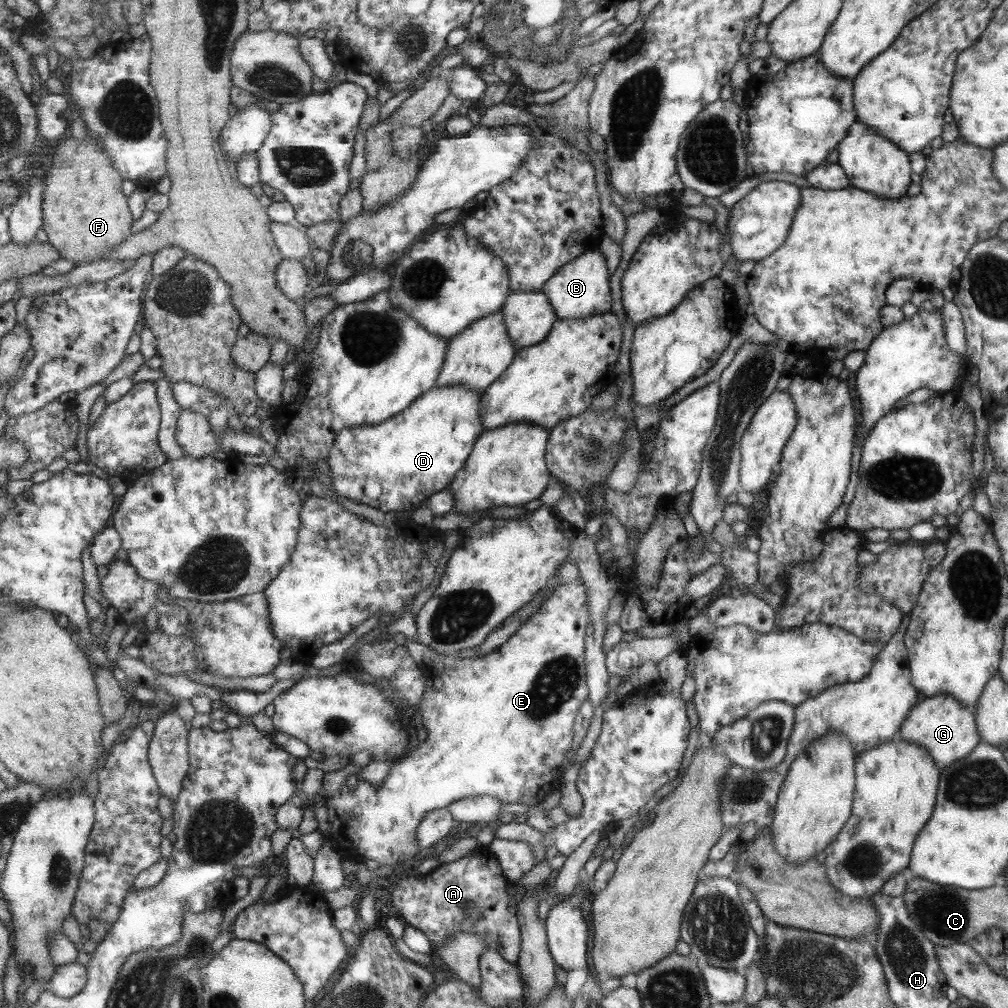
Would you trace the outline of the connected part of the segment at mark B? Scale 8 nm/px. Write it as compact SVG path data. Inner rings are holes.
M597 249L584 252L570 263L559 268L557 274L547 280L540 290L549 300L559 319L581 319L591 315L609 312L609 274L603 254Z

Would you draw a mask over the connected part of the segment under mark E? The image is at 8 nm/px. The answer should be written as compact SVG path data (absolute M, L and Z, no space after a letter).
M580 576L571 583L564 583L554 588L551 596L521 626L497 649L481 657L460 658L451 655L444 655L433 650L430 646L419 641L408 639L407 648L410 656L418 661L423 669L426 682L426 695L421 707L421 716L418 723L427 731L427 739L418 745L411 753L401 758L393 764L390 775L383 781L383 784L376 786L364 778L358 779L357 787L354 791L349 791L344 784L339 794L332 798L325 798L325 807L327 808L328 823L331 830L327 836L337 844L344 853L344 857L355 863L364 863L367 860L375 860L380 866L393 866L395 862L409 860L420 851L418 845L418 826L425 818L427 813L437 809L449 808L451 803L462 798L475 796L492 796L500 800L502 804L517 802L517 804L529 804L531 806L540 805L543 797L553 789L552 782L558 782L556 768L561 766L564 761L564 755L570 748L573 738L573 718L579 710L579 705L585 702L589 695L589 689L586 685L586 661L585 661L585 638L586 630L590 624L589 602L587 601L586 588L583 586Z

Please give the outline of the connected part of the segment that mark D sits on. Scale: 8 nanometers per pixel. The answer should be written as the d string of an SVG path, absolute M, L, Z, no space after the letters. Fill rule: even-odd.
M465 385L433 387L407 407L407 410L381 424L343 428L327 457L333 485L339 496L383 512L410 510L411 506L418 508L435 494L450 487L455 476L465 467L474 443L484 430L481 419L481 392ZM369 480L381 485L381 495L376 500L367 496L365 488Z

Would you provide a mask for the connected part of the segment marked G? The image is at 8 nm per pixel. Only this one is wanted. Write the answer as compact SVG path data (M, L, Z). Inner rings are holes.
M951 695L924 697L906 716L896 737L927 749L941 770L956 760L965 758L979 744L974 708L961 704Z

